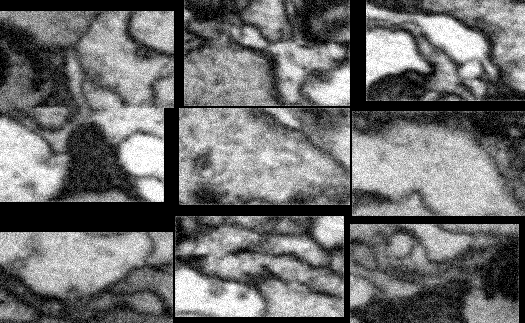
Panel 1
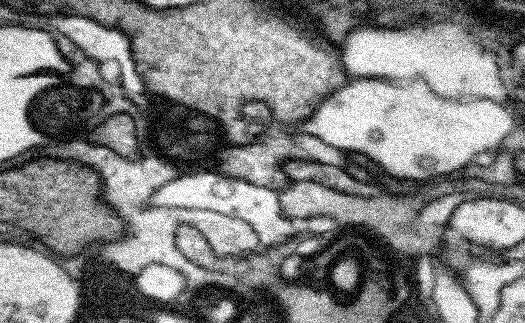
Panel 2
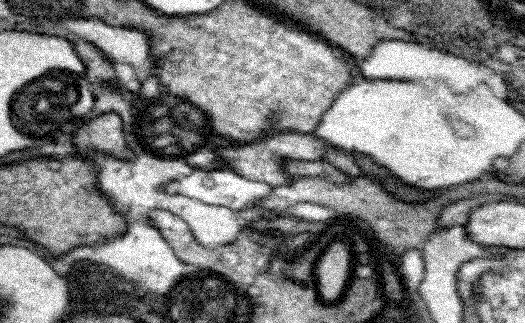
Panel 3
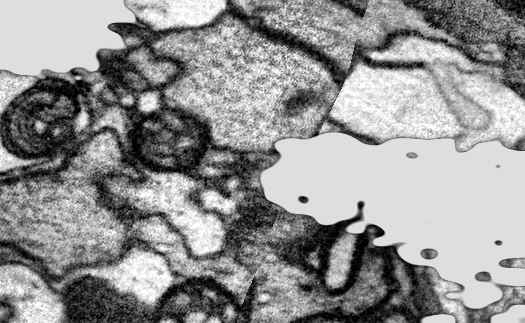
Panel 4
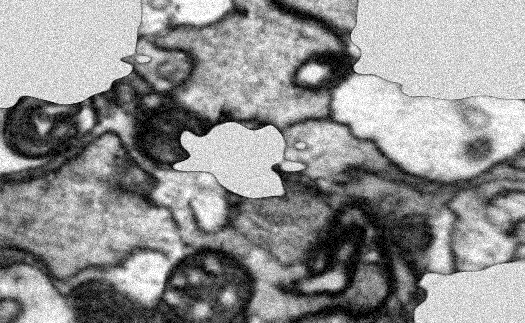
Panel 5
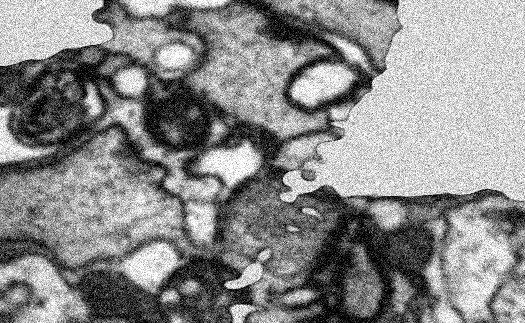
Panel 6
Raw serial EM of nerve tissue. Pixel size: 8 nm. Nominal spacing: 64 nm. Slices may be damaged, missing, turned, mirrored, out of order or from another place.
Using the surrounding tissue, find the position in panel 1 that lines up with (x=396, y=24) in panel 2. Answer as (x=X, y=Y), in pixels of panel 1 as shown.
(x=396, y=138)

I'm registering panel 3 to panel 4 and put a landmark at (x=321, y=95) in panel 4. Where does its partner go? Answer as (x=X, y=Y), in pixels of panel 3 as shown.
(x=326, y=81)

